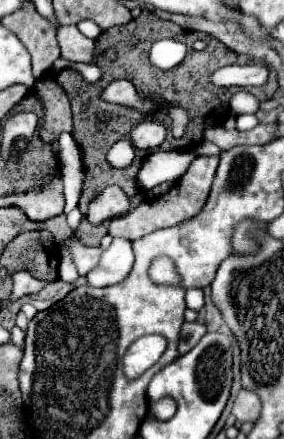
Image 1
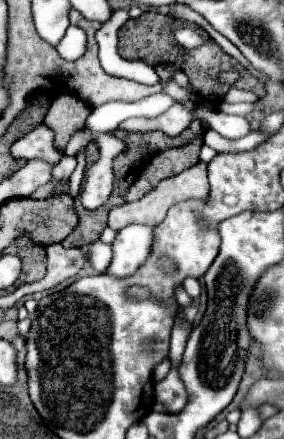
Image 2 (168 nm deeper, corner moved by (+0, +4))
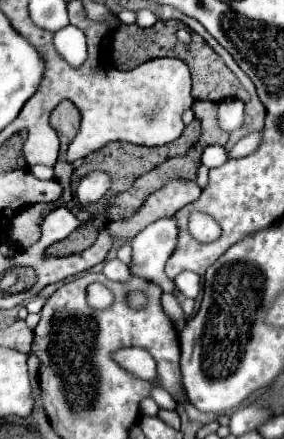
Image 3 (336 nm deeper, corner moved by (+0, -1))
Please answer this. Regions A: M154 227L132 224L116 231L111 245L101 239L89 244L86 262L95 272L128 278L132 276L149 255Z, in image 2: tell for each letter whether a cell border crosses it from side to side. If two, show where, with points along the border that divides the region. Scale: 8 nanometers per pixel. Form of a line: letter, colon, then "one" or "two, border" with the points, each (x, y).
A: two, border (111, 245), (112, 256), (105, 268), (105, 272)

